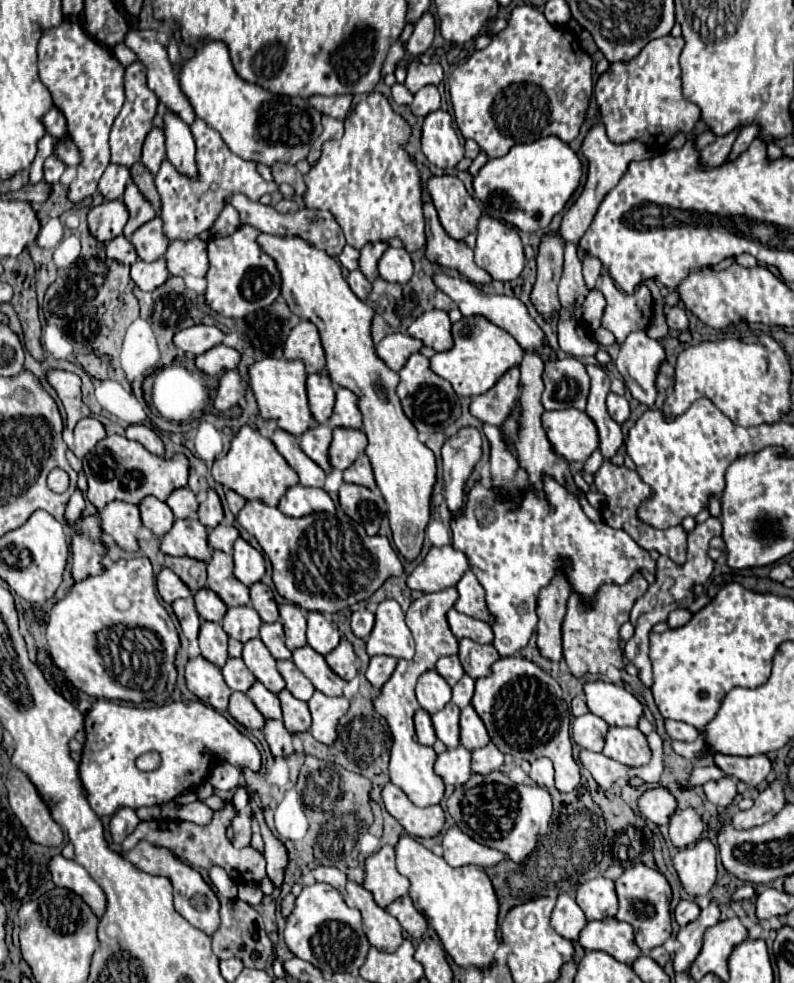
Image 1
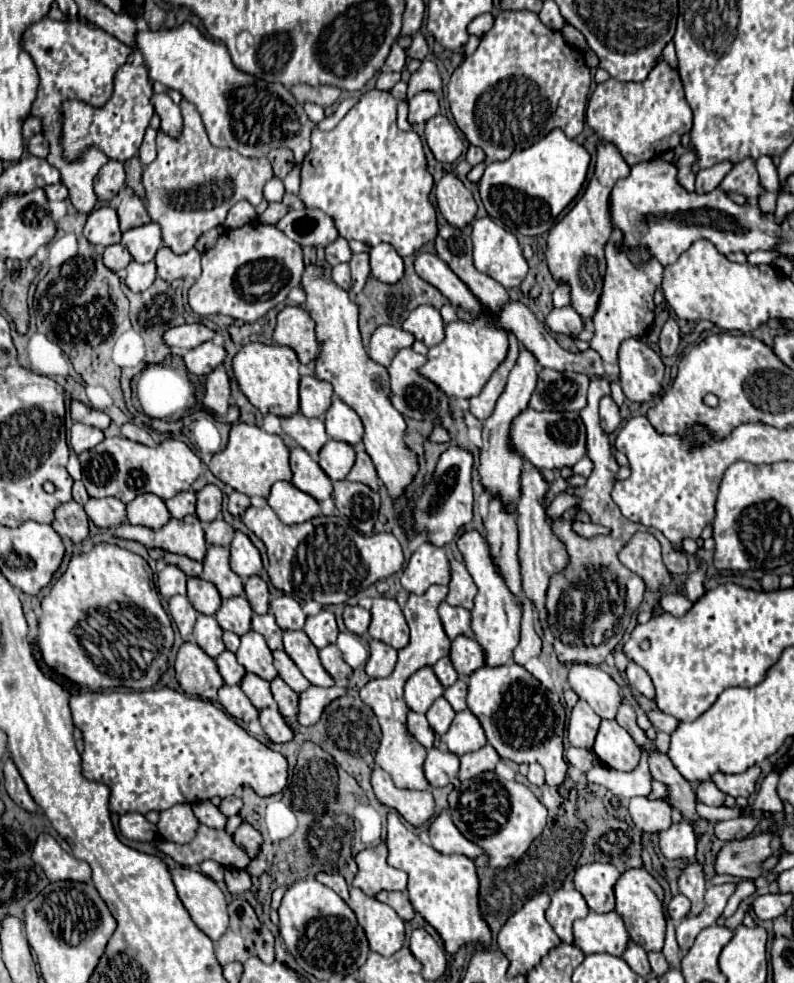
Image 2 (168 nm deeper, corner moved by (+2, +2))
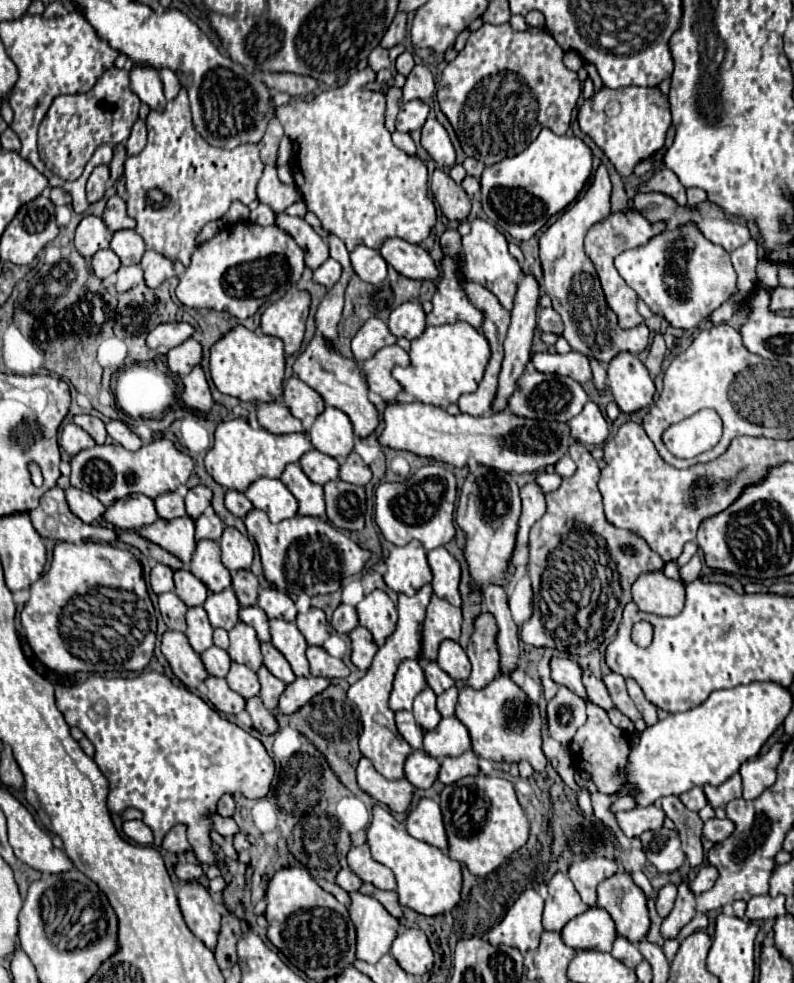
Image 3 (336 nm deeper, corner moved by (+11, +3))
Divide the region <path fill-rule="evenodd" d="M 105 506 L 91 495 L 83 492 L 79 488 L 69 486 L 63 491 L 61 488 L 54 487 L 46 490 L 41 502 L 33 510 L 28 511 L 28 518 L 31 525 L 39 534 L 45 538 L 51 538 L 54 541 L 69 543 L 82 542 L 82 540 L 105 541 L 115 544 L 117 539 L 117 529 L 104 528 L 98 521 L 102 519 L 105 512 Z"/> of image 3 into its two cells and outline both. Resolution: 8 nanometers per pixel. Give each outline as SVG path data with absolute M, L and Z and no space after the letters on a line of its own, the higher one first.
M69 486L64 491L64 497L68 509L84 524L94 524L102 519L106 508L91 493Z
M58 487L46 490L39 505L28 511L28 518L44 539L69 543L92 540L112 544L117 539L117 529L104 528L98 522L84 524L79 521L68 509L64 491Z

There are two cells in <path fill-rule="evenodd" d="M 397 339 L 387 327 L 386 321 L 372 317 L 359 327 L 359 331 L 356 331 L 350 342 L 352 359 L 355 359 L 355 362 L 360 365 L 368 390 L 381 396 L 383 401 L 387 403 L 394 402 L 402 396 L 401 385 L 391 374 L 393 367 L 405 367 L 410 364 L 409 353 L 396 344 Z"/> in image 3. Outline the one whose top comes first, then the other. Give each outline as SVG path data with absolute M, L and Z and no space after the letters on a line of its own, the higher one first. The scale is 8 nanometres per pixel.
M378 317L369 318L351 339L352 359L358 364L363 363L384 346L396 344L397 339L387 327L386 321Z
M392 344L384 346L359 365L368 390L372 390L381 396L383 401L390 403L402 396L401 385L393 378L391 371L394 366L405 367L409 364L409 353L401 346Z

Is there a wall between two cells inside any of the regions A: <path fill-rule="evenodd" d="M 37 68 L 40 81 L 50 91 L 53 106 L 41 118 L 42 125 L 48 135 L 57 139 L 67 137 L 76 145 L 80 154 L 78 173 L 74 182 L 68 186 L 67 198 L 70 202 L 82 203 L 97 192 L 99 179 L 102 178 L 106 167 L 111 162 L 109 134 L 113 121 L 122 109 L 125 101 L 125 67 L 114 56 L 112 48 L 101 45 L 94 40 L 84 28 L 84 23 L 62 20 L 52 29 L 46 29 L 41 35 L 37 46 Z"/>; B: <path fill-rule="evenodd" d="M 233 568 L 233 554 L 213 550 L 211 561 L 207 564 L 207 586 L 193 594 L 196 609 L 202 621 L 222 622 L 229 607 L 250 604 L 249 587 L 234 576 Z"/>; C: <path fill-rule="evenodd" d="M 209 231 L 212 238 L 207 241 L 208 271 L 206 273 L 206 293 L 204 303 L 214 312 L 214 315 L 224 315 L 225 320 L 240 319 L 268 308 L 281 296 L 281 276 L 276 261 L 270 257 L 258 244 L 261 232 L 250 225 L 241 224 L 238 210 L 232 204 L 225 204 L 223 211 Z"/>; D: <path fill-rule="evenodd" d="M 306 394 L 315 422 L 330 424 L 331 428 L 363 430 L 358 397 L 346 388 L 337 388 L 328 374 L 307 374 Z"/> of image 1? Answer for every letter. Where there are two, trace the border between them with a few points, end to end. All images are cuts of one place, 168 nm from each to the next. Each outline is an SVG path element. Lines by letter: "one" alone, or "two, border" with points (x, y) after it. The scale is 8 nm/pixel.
A: two, border (53, 106), (65, 118), (66, 136)
B: two, border (206, 587), (211, 588), (228, 608)
C: two, border (241, 225), (225, 236), (212, 236)
D: two, border (336, 387), (333, 409), (328, 419), (329, 423)

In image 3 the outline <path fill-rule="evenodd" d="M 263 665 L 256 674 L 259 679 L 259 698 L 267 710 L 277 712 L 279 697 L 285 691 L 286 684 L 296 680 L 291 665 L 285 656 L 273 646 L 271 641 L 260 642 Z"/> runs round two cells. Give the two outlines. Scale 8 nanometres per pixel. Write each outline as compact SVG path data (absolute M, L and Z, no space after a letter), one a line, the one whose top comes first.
M271 641L260 642L260 650L262 652L263 665L267 667L276 678L279 678L285 685L296 680L291 665L287 662L285 656L273 646Z
M264 665L259 667L256 674L260 684L259 698L267 710L277 712L279 697L285 691L285 683L276 678Z

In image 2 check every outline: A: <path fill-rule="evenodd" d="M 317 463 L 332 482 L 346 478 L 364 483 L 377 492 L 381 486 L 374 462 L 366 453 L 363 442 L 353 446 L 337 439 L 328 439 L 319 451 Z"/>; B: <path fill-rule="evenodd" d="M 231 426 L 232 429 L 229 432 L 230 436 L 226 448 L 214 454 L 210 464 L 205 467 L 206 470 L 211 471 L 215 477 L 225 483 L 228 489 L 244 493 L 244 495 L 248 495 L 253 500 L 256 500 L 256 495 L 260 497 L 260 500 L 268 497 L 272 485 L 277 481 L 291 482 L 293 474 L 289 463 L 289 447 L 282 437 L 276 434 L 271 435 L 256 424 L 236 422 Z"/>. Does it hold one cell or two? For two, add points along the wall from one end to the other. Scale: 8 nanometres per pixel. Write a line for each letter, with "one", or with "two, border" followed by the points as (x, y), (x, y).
A: two, border (355, 446), (355, 459), (345, 477)
B: one

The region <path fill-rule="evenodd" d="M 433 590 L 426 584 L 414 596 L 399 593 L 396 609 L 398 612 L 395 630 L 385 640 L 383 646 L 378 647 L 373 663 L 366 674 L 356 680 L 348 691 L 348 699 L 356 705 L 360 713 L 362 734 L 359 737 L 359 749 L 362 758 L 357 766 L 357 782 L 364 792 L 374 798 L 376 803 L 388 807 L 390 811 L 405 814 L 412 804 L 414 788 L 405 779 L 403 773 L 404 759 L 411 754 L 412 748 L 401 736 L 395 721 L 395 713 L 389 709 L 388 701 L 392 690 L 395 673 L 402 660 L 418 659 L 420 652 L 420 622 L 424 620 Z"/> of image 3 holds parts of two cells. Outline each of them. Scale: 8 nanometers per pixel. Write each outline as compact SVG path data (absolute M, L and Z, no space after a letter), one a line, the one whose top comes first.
M426 584L414 596L399 593L396 609L398 612L395 630L385 640L383 646L378 647L373 663L366 674L356 680L348 691L348 699L356 705L360 713L362 734L359 737L359 749L362 757L371 760L375 770L387 779L404 778L404 759L411 754L412 748L401 736L395 721L395 713L389 709L388 701L392 690L395 673L402 660L418 659L420 652L420 622L424 620L433 590Z
M364 757L359 760L356 771L358 785L374 798L376 803L388 807L390 811L403 814L408 812L416 789L405 777L387 779L375 770L369 758Z

